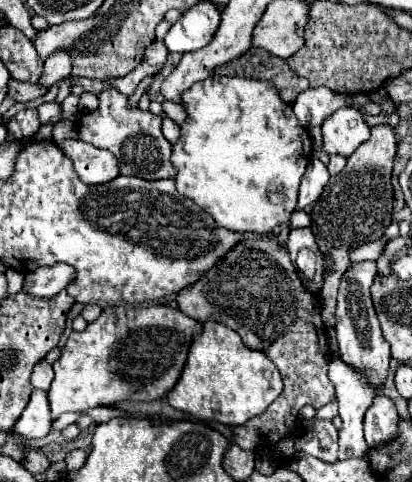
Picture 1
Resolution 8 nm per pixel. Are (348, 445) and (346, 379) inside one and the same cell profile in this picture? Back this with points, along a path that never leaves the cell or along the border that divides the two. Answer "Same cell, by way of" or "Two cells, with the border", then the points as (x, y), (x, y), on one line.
Same cell, by way of (346, 441), (354, 424)

